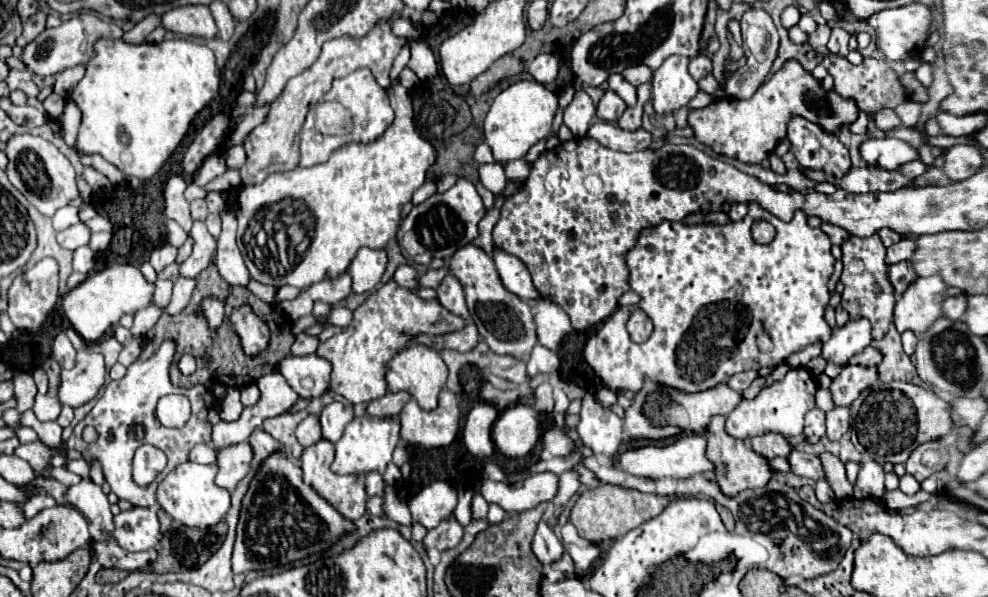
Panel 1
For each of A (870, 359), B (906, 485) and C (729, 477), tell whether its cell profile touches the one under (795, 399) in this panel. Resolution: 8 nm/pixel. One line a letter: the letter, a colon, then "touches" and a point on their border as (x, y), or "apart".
A: apart
B: apart
C: touches (729, 434)

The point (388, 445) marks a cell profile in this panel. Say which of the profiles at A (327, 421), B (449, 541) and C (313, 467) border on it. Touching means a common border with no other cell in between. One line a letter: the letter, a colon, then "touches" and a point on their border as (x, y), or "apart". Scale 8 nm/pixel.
A: touches (343, 431)
B: apart
C: touches (338, 473)

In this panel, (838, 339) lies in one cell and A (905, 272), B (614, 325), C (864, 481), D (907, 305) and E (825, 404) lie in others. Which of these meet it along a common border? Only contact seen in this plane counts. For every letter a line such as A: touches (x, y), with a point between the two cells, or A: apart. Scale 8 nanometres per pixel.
A: apart
B: touches (829, 336)
C: apart
D: apart
E: apart

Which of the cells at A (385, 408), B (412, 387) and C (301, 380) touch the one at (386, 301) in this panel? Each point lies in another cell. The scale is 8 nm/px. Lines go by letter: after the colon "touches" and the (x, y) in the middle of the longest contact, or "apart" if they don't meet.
A: touches (378, 397)
B: touches (387, 362)
C: touches (330, 366)

